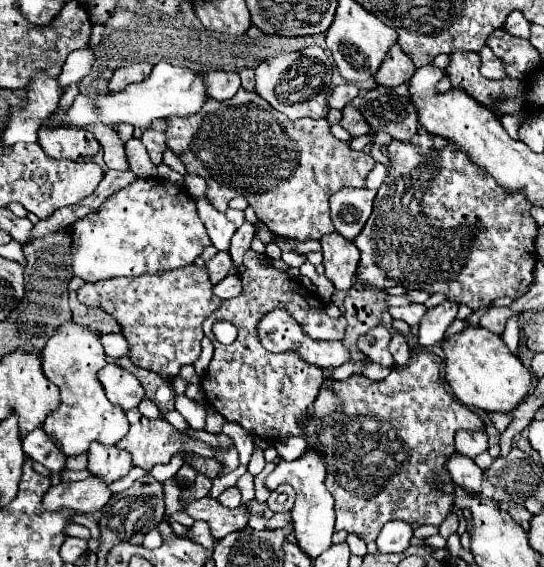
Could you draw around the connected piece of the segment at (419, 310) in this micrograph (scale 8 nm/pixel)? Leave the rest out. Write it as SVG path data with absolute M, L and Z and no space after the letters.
M407 305L407 307L391 307L389 313L393 315L393 319L403 319L407 321L411 327L417 327L423 319L423 315L427 313L425 305Z

